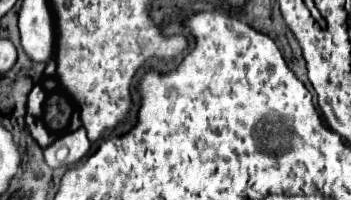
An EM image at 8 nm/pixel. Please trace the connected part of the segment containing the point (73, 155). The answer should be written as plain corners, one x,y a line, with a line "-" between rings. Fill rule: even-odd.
80,126
70,134
62,134
48,148
44,148
44,158
52,168
70,166
82,160
88,150
90,150
90,140
86,136
86,128

